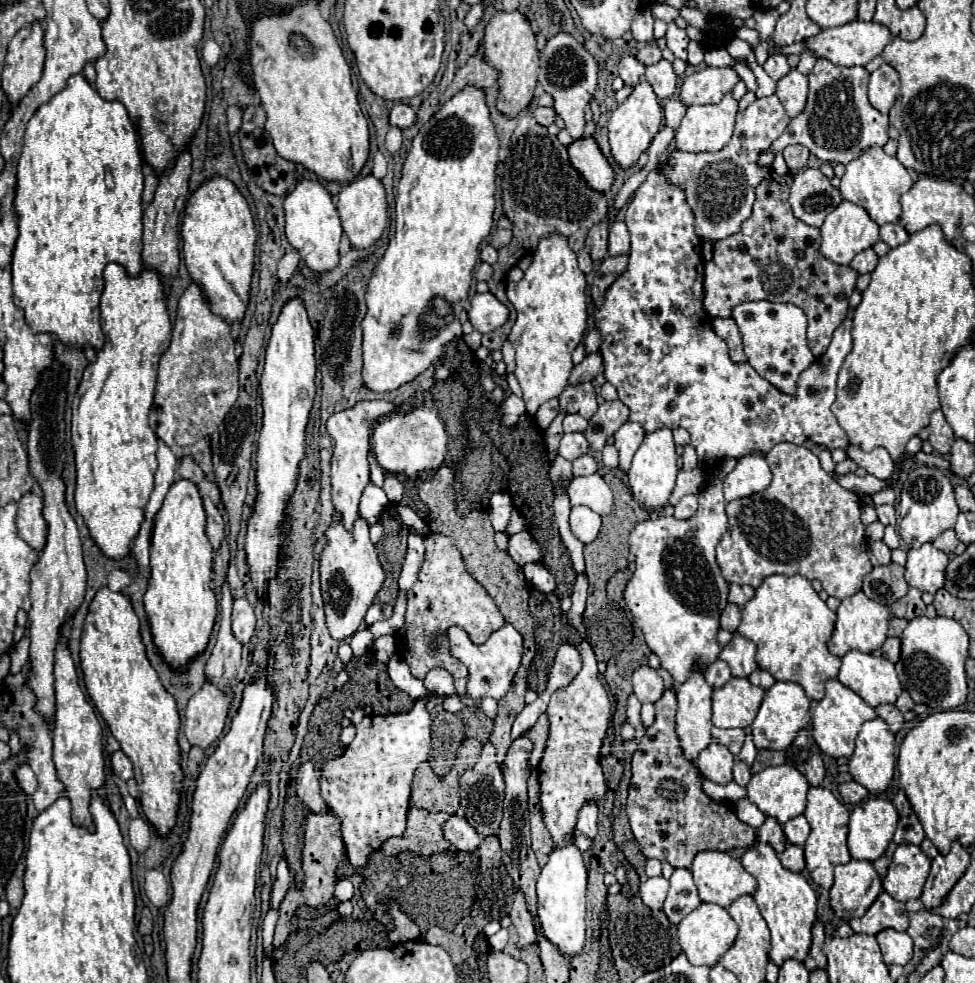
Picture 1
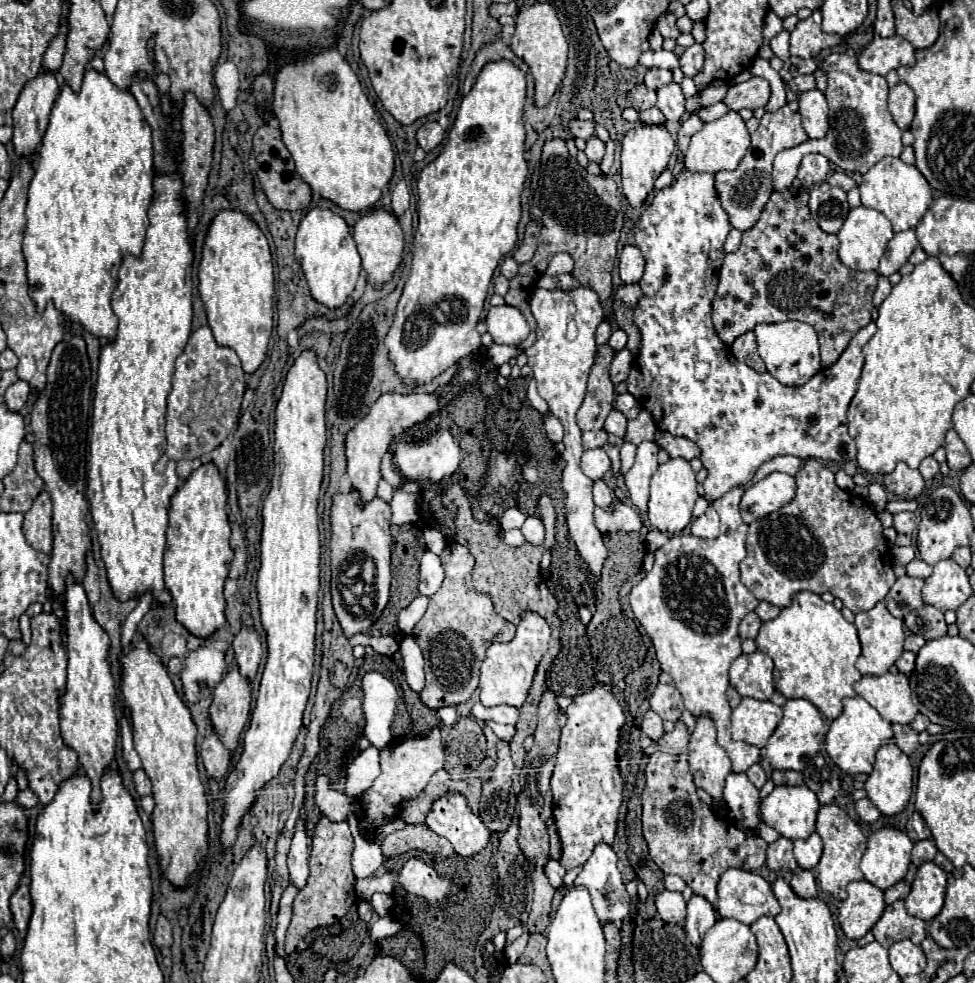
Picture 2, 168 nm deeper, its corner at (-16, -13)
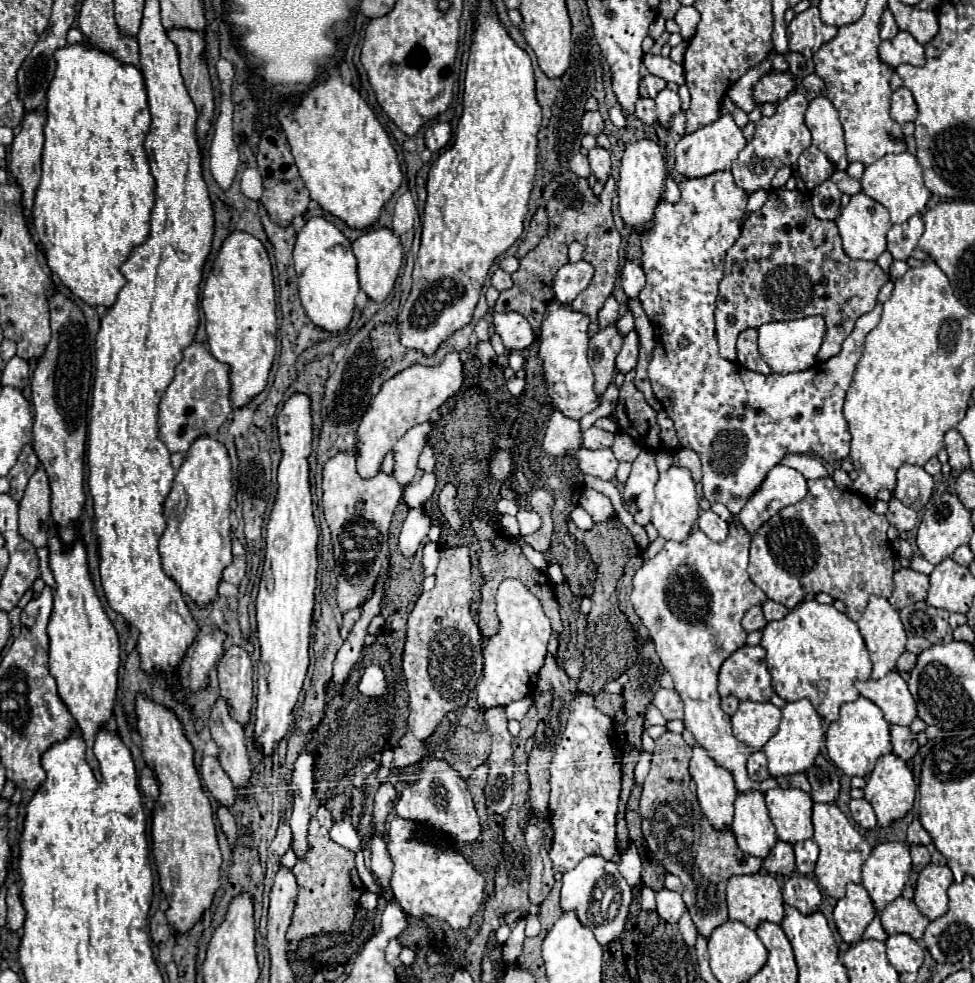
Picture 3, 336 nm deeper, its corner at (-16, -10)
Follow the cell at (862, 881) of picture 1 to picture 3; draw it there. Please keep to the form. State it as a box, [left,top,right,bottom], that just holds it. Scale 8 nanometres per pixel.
[834,883,876,943]

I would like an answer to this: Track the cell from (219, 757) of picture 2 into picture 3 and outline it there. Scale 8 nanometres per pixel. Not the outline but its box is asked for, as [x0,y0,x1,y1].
[200,757,234,805]

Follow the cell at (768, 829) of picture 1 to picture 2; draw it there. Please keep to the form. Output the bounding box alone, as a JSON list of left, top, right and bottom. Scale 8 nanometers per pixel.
[766,838,798,872]

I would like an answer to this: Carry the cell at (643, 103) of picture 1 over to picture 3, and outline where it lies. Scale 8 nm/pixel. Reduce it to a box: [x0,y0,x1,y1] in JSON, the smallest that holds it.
[618,139,666,233]

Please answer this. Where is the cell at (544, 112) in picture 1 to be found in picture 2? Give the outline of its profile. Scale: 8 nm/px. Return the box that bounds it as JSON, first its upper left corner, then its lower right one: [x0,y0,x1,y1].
[568,120,596,140]

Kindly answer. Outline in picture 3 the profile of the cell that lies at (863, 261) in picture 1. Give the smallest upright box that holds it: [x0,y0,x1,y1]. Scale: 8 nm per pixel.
[888,215,924,261]

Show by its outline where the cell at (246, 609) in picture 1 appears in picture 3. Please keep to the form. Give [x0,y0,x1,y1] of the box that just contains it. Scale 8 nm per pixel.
[218,645,254,725]

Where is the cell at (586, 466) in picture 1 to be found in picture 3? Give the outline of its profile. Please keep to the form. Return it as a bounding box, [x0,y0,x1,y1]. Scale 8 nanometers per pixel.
[578,489,616,521]

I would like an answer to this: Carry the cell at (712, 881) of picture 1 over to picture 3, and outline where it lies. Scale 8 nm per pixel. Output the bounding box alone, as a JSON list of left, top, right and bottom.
[726,873,784,929]

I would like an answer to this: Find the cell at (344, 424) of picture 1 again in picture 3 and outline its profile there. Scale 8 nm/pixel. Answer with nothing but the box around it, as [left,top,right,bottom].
[358,353,462,479]

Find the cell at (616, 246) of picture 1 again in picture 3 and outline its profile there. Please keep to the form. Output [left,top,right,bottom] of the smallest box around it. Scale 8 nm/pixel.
[620,261,644,297]

